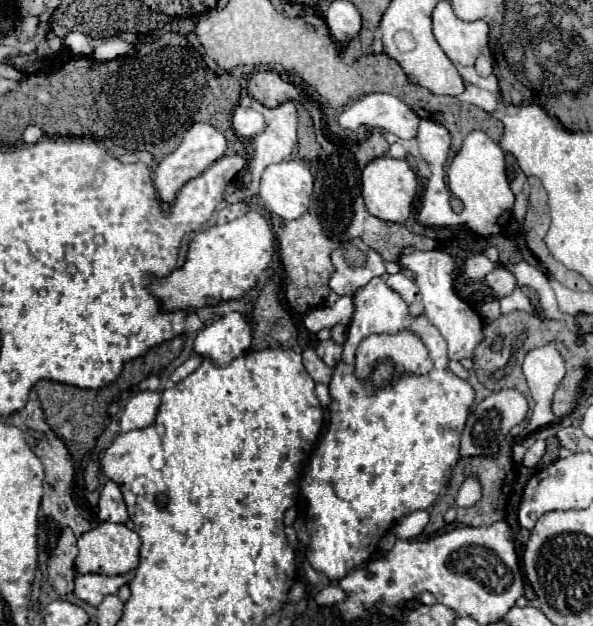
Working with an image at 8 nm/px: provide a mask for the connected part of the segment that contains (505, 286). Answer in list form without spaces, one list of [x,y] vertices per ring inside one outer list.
[[[496,267],[492,273],[488,273],[484,277],[484,283],[492,289],[492,293],[498,299],[510,295],[514,291],[514,287],[516,287],[516,279],[514,279],[514,275],[506,267]]]

